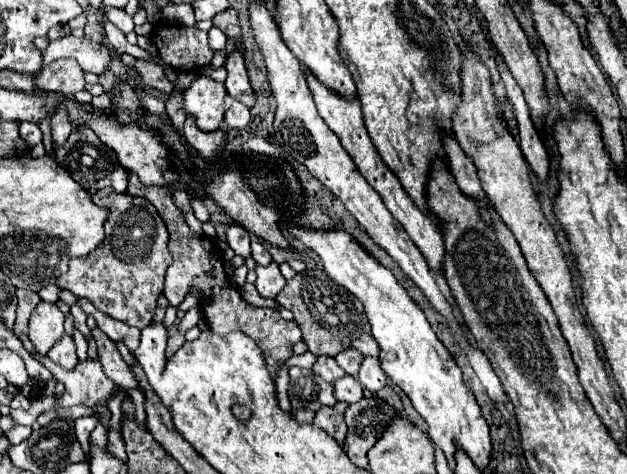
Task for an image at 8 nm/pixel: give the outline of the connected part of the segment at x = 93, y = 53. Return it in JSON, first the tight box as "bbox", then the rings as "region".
{"bbox":[42,35,112,76],"region":[[[73,35],[50,42],[50,46],[43,51],[42,67],[58,58],[74,58],[82,64],[82,70],[98,76],[106,72],[112,62],[112,54],[104,44]]]}

